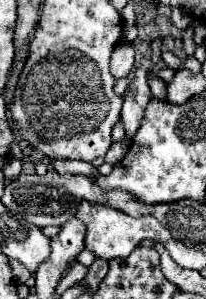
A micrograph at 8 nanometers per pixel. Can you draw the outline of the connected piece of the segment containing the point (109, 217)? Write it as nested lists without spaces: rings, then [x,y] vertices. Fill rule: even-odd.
[[[82,201],[78,205],[76,215],[86,225],[86,249],[90,249],[100,259],[108,259],[108,261],[114,257],[122,259],[128,253],[132,253],[134,247],[138,247],[138,243],[144,239],[154,239],[160,243],[168,243],[172,239],[170,231],[160,221],[156,221],[156,217],[150,217],[150,215],[130,217],[120,209],[114,209],[102,203],[92,203],[92,201]]]

